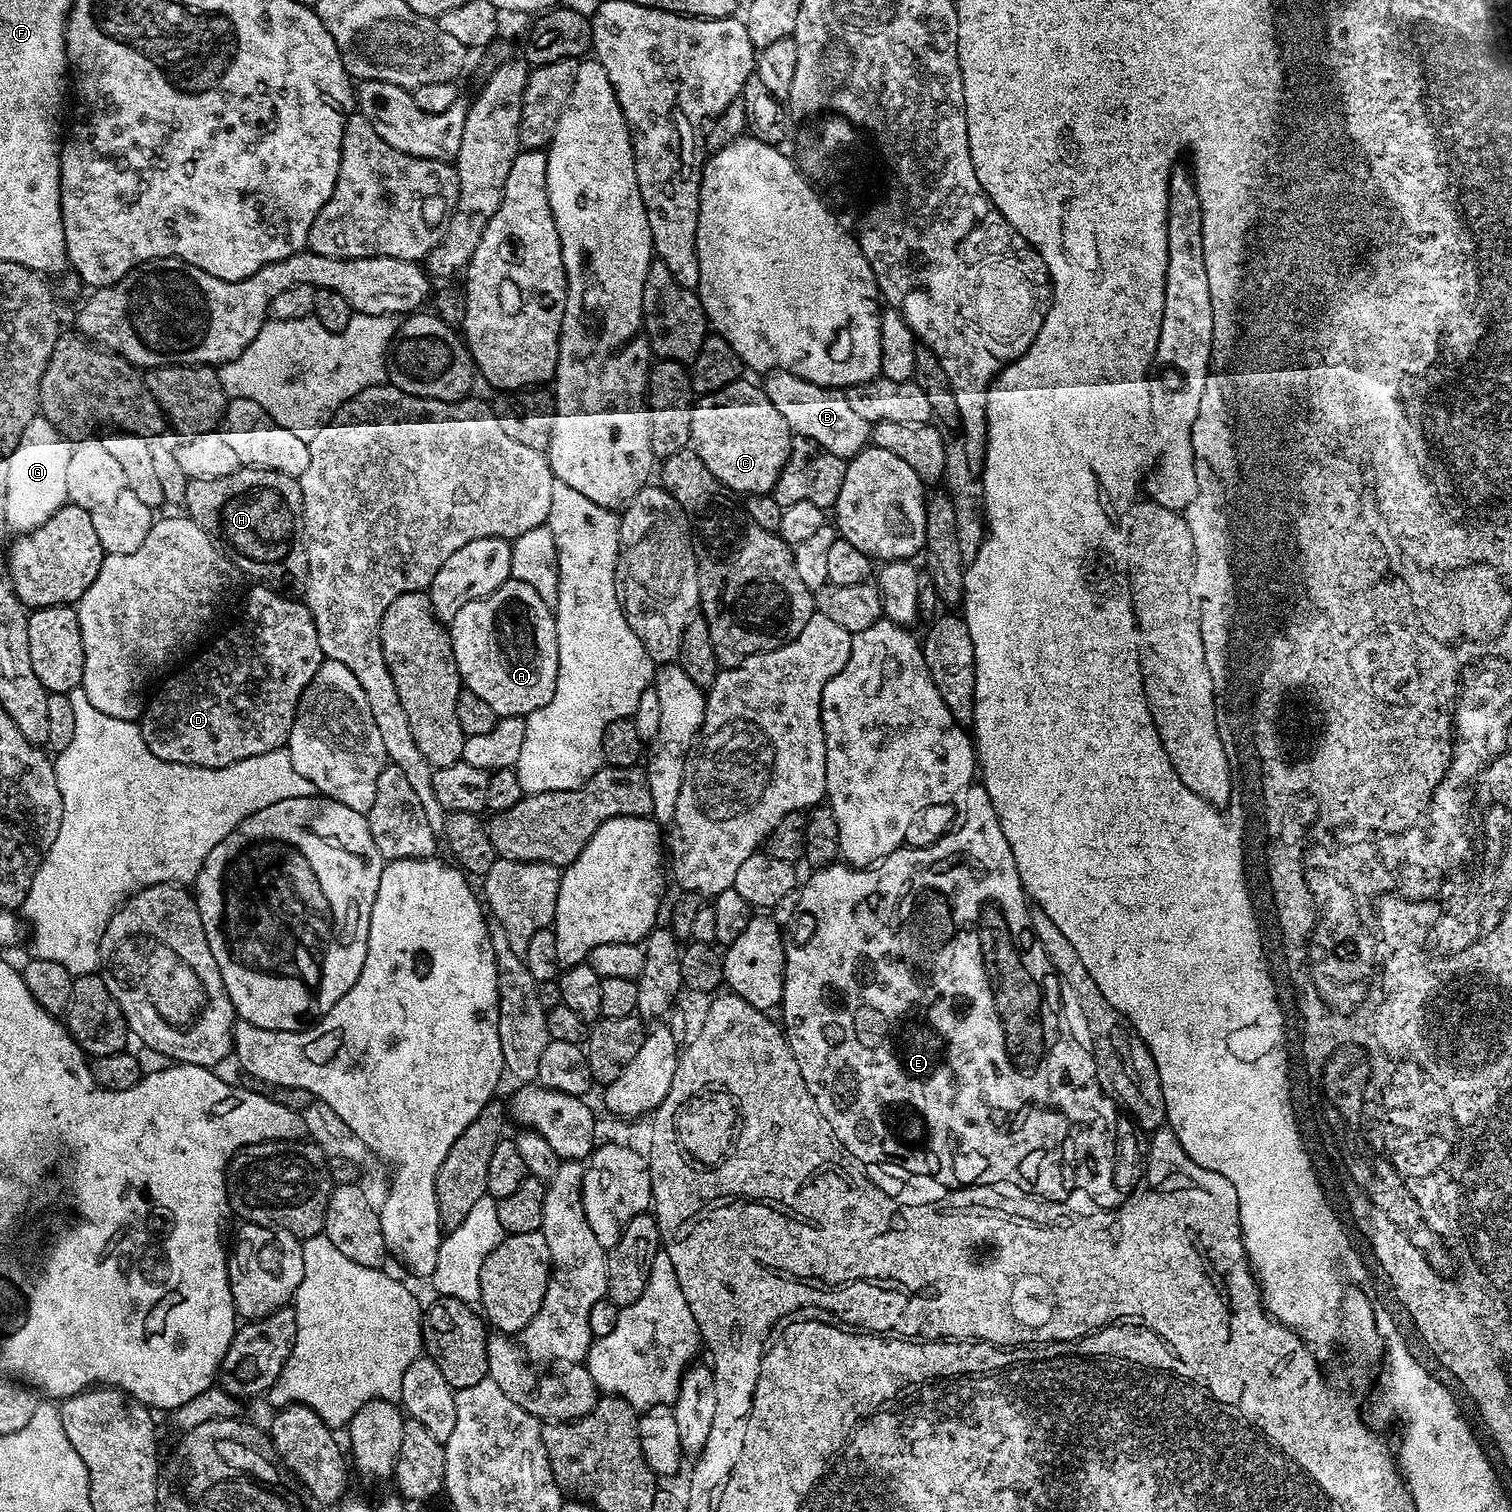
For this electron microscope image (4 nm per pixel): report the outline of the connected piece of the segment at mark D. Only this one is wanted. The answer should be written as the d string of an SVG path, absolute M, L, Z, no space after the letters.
M256 584L252 587L254 587L252 593L249 594L248 601L244 604L244 613L240 616L241 622L248 624L248 628L232 628L225 636L218 637L197 660L190 661L191 659L189 659L183 665L185 668L181 672L173 671L163 681L165 684L153 696L151 693L150 699L145 703L144 713L142 713L138 721L140 733L150 750L150 754L154 754L166 762L190 764L194 768L222 768L225 764L234 763L235 760L254 758L258 754L273 752L274 749L284 748L287 745L288 735L294 726L298 702L302 698L306 686L310 686L314 674L318 674L318 666L324 664L326 657L322 646L318 642L318 626L315 625L315 620L303 599L296 598L296 600L291 600L290 597L284 596L288 594L281 594L279 591L273 590L269 585L265 584Z

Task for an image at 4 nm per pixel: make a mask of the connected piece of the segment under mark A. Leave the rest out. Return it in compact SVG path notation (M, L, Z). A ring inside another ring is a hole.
M510 578L501 588L494 590L490 595L478 598L474 602L466 602L466 606L462 606L462 610L458 610L458 614L454 614L454 618L450 622L450 631L452 634L454 662L458 662L458 670L460 671L463 687L469 692L478 694L478 698L484 699L489 704L490 710L496 712L497 717L520 716L526 718L534 710L546 706L546 702L550 702L550 698L554 698L554 686L558 678L558 634L556 633L556 618L553 609L526 582Z

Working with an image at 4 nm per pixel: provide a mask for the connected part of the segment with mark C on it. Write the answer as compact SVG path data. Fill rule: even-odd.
M747 378L738 379L730 386L722 386L722 390L703 393L693 403L690 430L691 447L698 454L698 458L706 462L706 470L710 470L714 478L722 481L729 492L733 494L744 492L743 494L748 496L771 493L786 466L786 460L790 458L794 435L786 418L782 418L782 413L775 408L774 402L770 402L763 387L759 383L751 384Z

